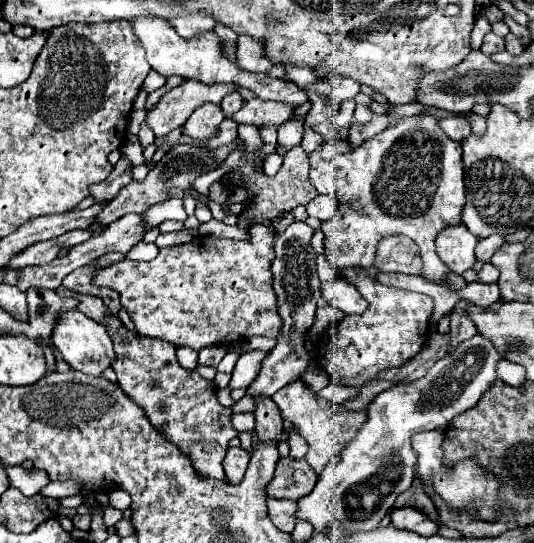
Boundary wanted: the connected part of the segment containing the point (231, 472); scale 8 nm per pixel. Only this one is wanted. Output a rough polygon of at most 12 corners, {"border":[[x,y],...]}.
{"border":[[229,447],[223,461],[227,481],[243,481],[249,453]]}

